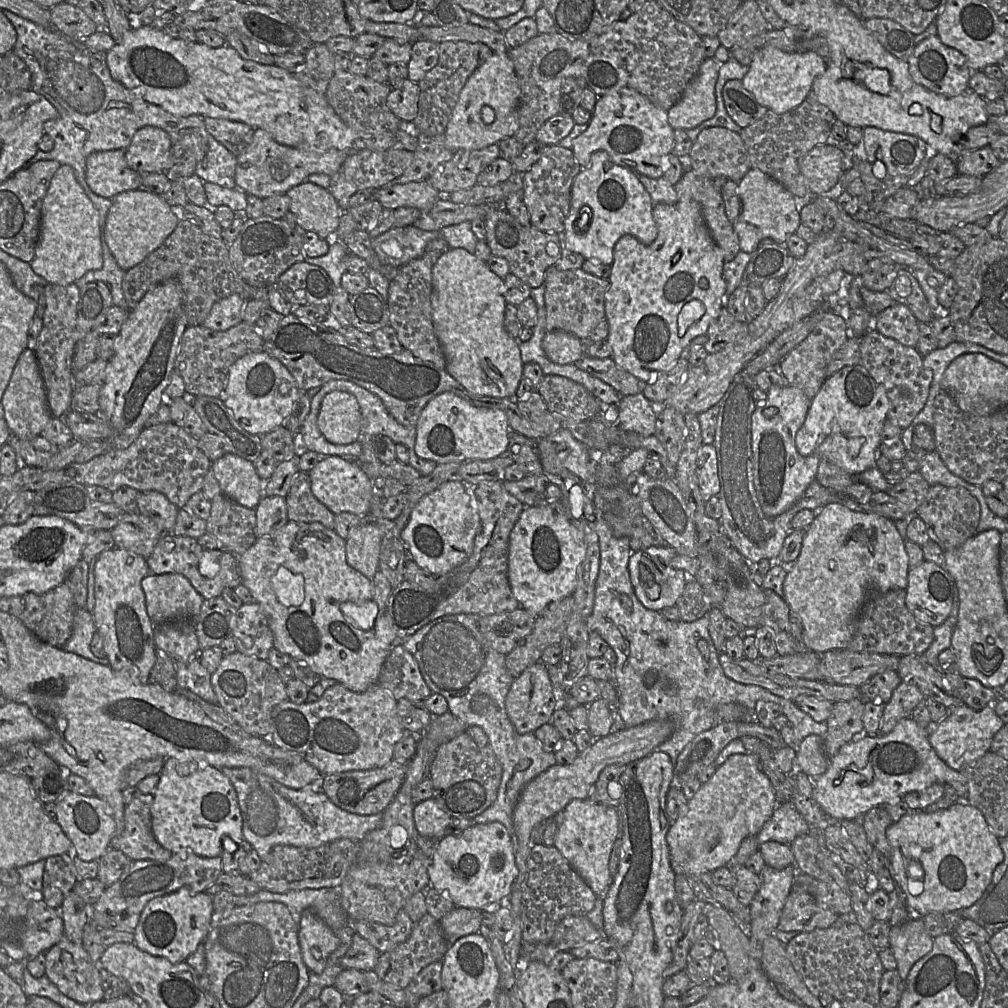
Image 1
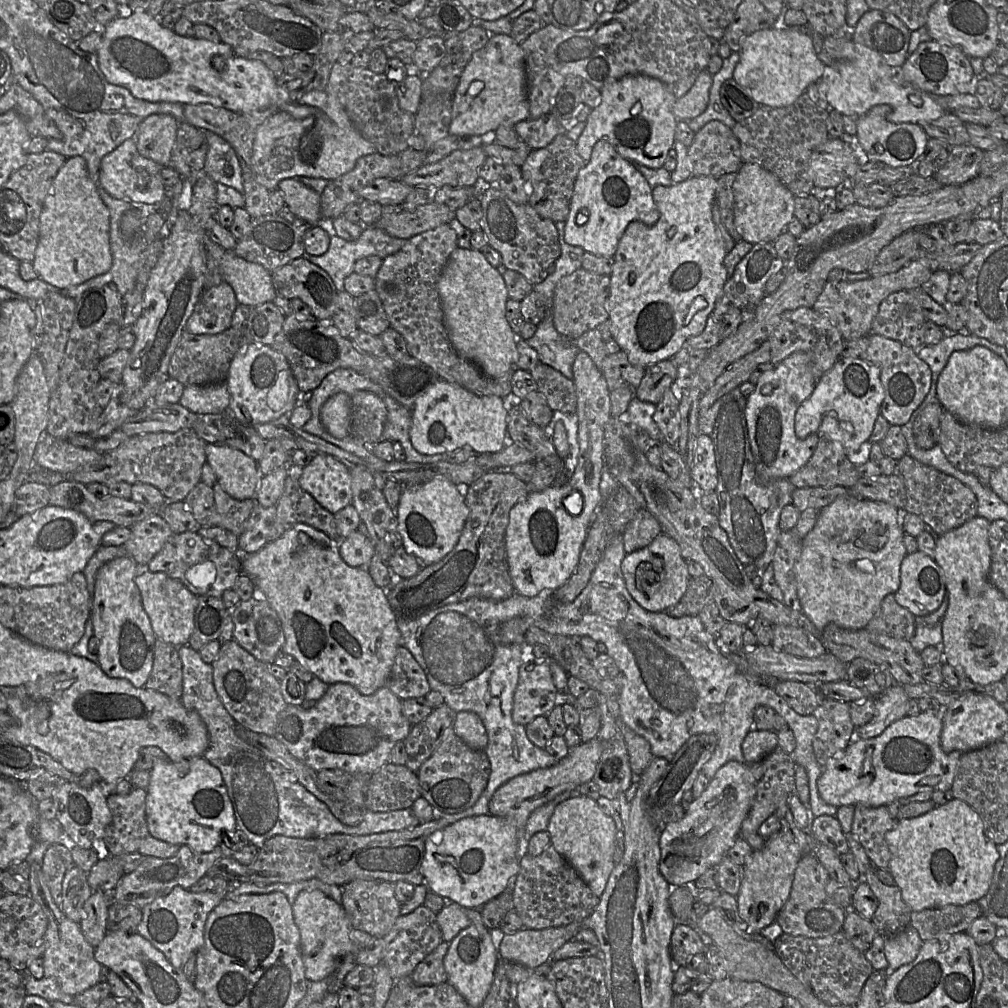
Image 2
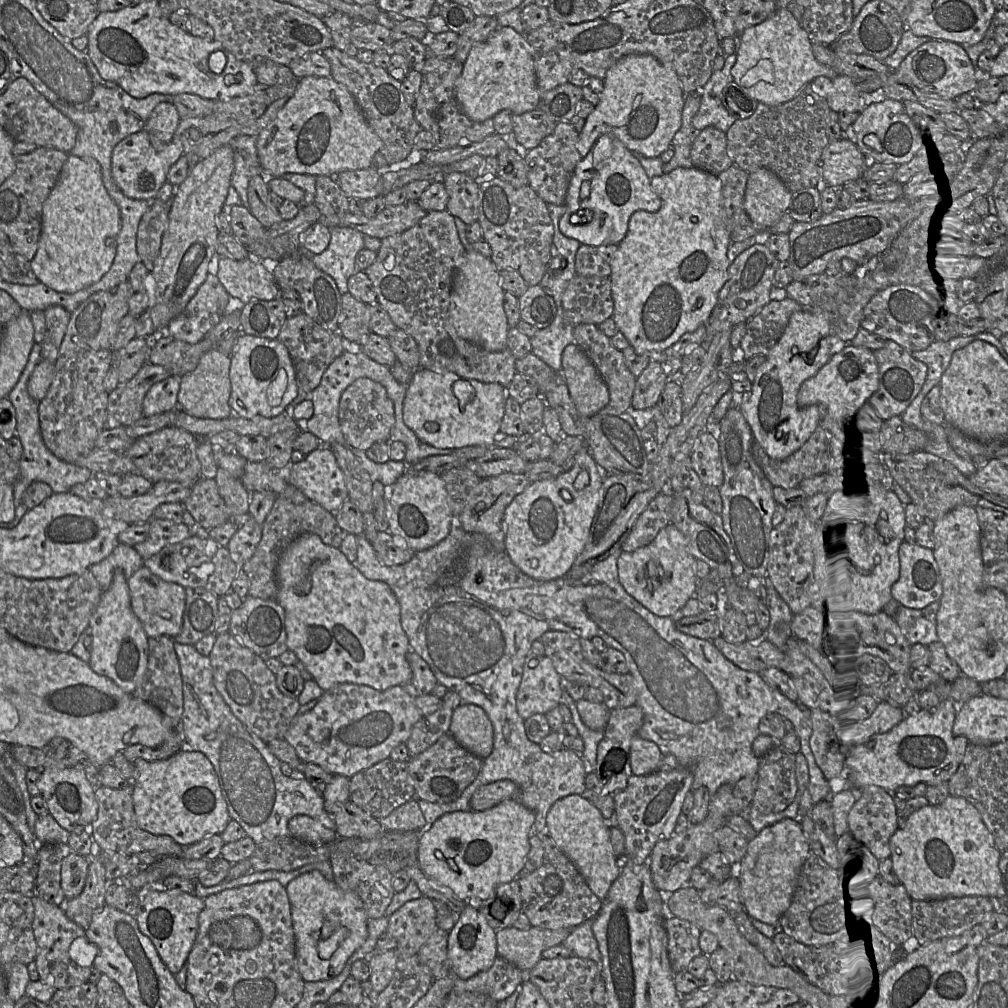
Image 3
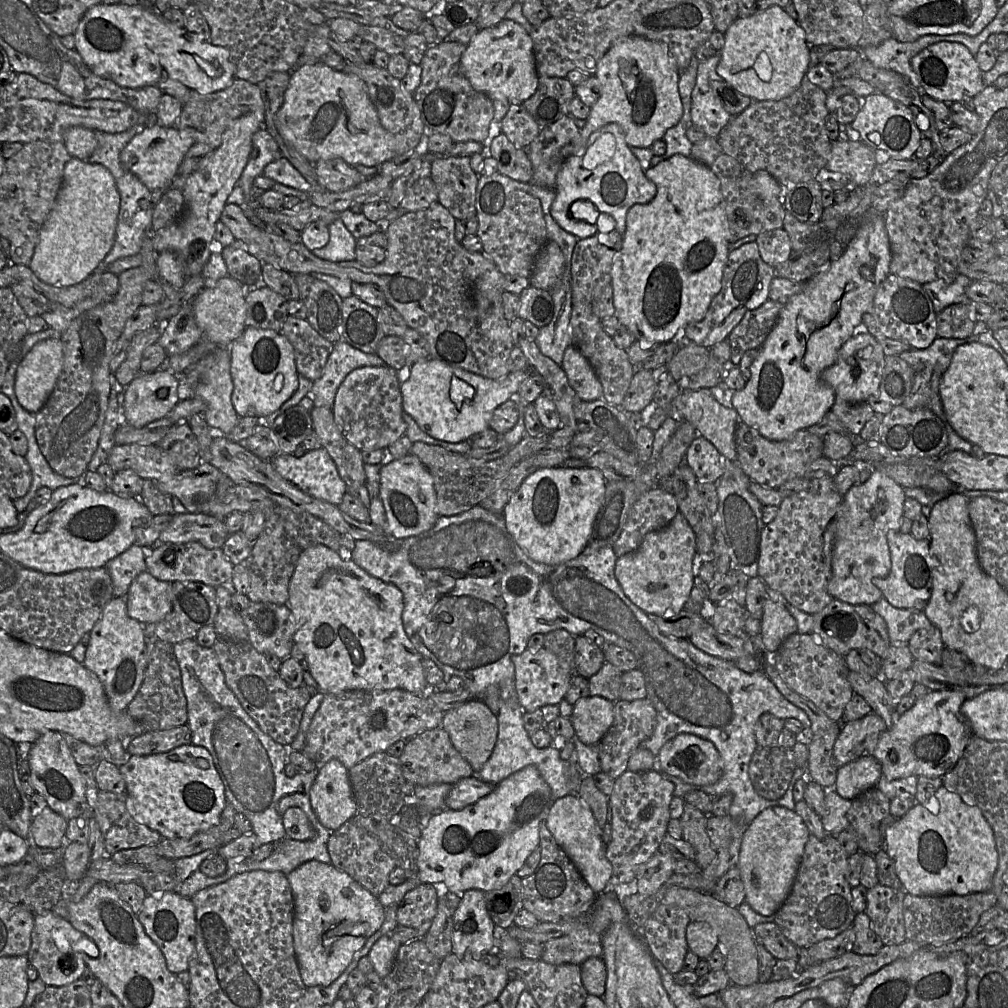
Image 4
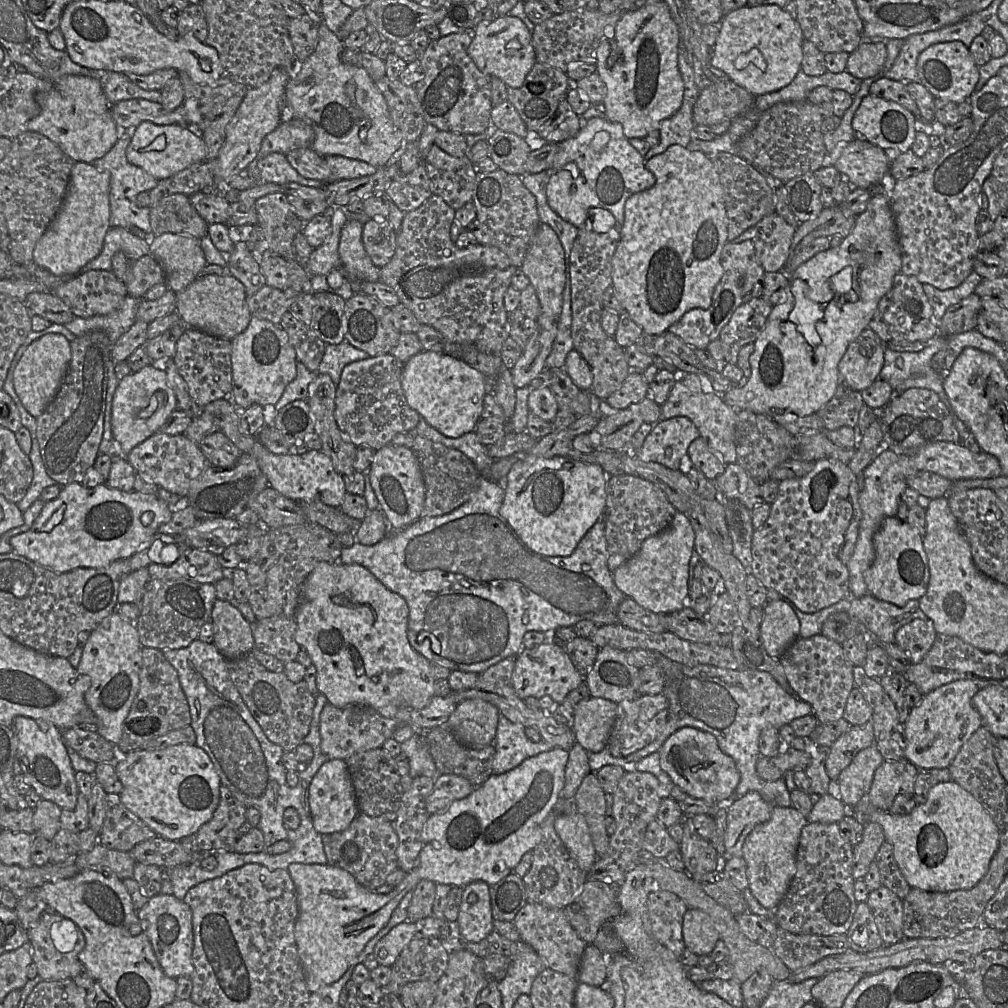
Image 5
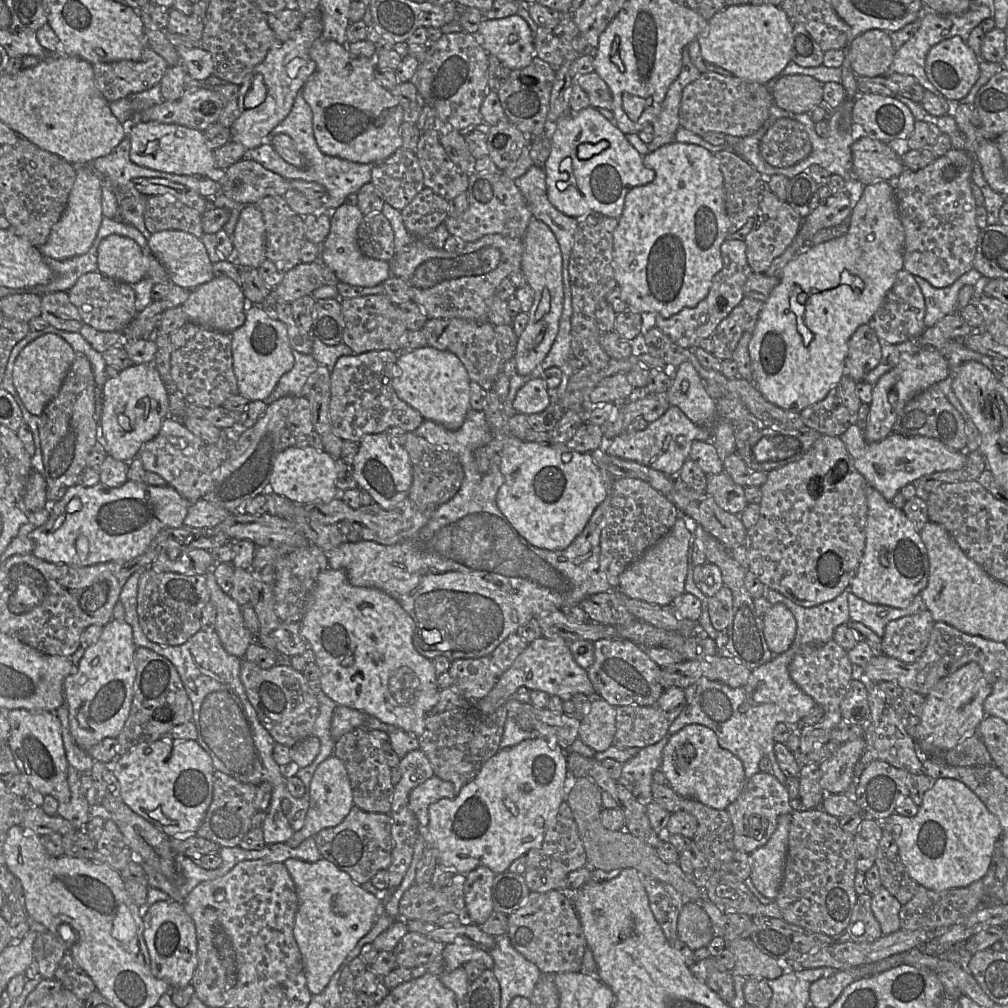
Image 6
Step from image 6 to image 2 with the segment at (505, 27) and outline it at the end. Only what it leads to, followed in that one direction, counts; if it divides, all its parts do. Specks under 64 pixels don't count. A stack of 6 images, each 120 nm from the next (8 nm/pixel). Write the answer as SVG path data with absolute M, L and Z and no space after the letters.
M490 35L487 44L473 53L465 66L454 92L450 134L479 137L496 131L499 126L512 126L529 116L524 54L510 35Z

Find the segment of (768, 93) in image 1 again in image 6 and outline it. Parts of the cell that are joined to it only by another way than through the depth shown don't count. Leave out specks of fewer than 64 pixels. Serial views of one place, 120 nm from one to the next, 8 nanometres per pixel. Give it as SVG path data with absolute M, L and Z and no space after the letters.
M772 4L727 6L709 21L707 30L697 38L702 57L709 63L730 71L743 80L766 85L779 76L792 61L793 21L779 7Z

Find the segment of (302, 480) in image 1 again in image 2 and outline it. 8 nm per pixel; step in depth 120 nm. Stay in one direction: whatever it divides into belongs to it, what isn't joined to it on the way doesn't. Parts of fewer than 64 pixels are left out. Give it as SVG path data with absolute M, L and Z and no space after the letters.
M288 464L284 491L275 505L276 517L270 530L270 542L277 540L286 530L298 523L308 524L339 542L341 536L334 515L301 487L301 469L295 464Z

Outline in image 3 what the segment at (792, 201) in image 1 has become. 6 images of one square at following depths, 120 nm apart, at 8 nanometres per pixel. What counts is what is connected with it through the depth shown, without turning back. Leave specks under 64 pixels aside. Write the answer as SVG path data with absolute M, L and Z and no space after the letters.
M759 168L749 173L744 208L754 227L761 231L775 225L786 213L792 192L772 171Z

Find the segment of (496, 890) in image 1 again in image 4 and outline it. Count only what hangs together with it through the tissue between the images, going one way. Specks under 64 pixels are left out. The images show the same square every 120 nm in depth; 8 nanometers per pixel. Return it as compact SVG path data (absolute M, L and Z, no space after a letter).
M529 765L523 769L513 773L509 777L498 783L493 791L487 796L479 799L477 802L468 805L461 810L449 810L444 809L433 815L431 815L424 823L423 830L420 838L417 841L418 844L418 857L417 857L417 867L418 867L418 880L420 883L431 883L436 887L441 888L440 890L454 892L456 894L462 895L465 891L471 889L478 889L485 893L498 889L504 886L513 875L517 874L517 871L524 865L526 859L529 855L539 846L540 837L539 829L543 821L546 821L549 810L555 800L553 800L551 789L548 784L541 777L538 769Z

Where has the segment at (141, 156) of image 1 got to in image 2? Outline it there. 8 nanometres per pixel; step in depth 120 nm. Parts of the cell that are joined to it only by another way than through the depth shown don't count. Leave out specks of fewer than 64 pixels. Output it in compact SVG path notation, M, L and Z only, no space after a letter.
M152 114L145 118L133 137L139 154L162 167L168 167L178 125L178 121L168 114Z

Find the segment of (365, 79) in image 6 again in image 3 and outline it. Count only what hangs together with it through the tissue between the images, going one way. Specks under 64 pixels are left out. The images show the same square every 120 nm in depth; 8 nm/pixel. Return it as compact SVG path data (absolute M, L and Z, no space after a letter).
M307 76L299 79L293 96L256 138L262 174L266 177L282 177L286 173L335 177L345 170L370 168L375 154L383 146L382 140L368 125L351 93L331 76Z

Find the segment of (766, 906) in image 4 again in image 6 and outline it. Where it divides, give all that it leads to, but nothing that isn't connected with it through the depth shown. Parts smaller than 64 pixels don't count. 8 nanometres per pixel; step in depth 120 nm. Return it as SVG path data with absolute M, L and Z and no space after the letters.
M783 814L778 817L777 828L767 843L750 853L750 878L755 888L765 897L776 900L784 875L784 866L788 851L789 828L792 814Z

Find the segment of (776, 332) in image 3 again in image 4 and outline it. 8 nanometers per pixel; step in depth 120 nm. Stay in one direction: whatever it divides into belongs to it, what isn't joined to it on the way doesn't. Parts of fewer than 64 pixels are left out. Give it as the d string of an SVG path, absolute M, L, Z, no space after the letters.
M768 299L760 307L748 310L727 339L730 344L730 364L739 366L743 354L760 348L775 326L783 305Z

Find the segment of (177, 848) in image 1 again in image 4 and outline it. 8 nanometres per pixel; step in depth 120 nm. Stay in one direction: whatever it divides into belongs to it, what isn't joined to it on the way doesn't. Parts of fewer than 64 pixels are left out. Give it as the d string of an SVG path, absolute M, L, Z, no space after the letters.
M192 743L165 753L130 756L119 770L126 783L127 808L130 814L136 822L157 831L163 839L189 839L197 833L216 826L227 804L224 784L211 754L206 748Z

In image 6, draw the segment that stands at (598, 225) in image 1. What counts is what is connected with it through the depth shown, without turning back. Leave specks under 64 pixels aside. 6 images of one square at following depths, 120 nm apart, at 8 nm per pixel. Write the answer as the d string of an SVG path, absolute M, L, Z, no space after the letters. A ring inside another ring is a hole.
M591 106L567 114L556 122L544 170L550 203L560 212L578 220L590 214L619 219L629 190L648 184L655 178L654 170L643 164L643 156L625 134ZM584 144L598 146L599 151L588 159L580 159L578 148Z

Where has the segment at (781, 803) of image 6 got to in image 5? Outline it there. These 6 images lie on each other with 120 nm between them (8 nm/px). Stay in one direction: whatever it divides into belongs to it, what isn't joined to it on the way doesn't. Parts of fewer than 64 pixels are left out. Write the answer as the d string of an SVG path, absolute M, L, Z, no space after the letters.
M751 791L727 808L724 837L727 857L742 857L745 839L757 825L770 819L774 807L758 792Z

